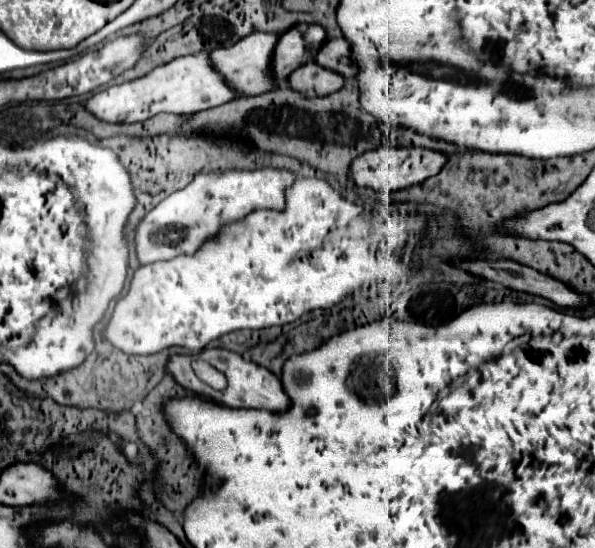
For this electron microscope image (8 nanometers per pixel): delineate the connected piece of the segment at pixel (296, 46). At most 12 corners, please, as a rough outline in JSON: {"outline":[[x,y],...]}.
{"outline":[[318,24],[284,32],[272,58],[274,74],[288,78],[312,60],[328,34]]}

